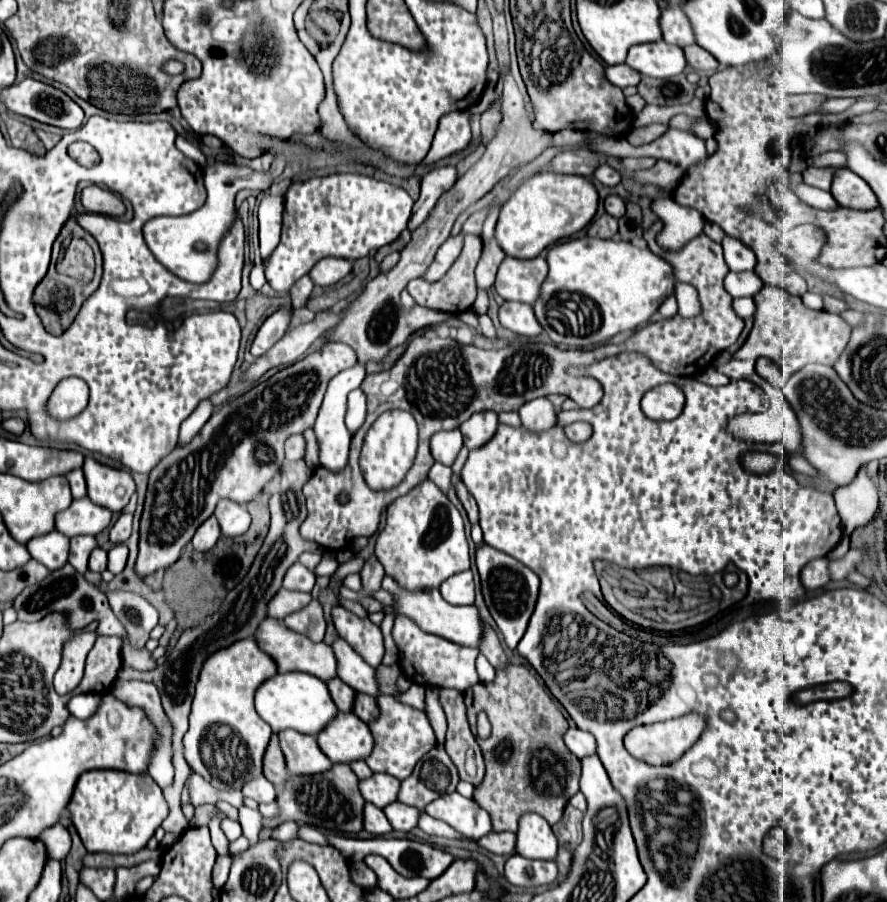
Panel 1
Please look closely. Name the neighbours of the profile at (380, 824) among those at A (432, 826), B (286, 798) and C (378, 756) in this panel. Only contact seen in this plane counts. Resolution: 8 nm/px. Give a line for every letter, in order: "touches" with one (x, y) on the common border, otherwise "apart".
A: apart
B: touches (363, 815)
C: apart

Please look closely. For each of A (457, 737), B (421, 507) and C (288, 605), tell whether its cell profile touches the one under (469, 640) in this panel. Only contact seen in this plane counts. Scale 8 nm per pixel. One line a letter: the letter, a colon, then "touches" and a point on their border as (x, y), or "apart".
A: apart
B: touches (409, 591)
C: apart

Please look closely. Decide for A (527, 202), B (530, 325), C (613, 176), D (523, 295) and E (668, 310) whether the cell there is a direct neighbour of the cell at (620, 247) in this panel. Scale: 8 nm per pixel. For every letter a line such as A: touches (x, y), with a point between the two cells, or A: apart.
A: touches (559, 241)
B: touches (540, 325)
C: apart
D: touches (543, 281)
E: touches (663, 302)

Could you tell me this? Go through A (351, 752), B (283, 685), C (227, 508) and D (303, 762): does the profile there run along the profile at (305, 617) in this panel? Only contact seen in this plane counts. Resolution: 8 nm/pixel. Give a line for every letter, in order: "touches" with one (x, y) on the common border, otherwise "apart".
A: apart
B: apart
C: apart
D: apart

